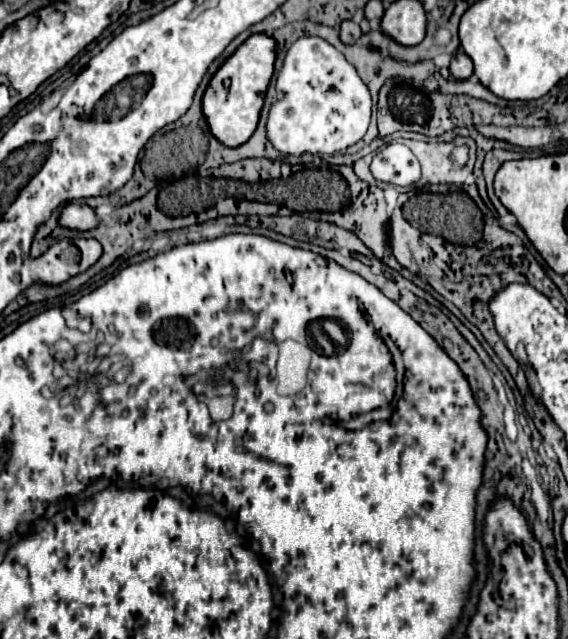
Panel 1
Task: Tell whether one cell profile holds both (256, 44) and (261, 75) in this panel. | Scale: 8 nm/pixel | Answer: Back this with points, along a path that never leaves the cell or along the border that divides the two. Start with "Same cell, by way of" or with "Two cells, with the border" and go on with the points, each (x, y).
Same cell, by way of (263, 70)

